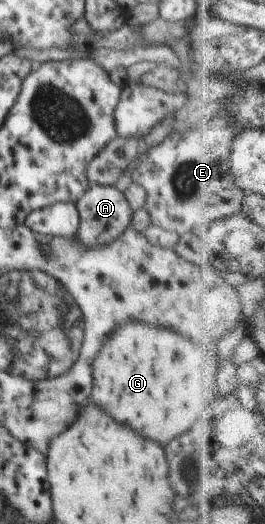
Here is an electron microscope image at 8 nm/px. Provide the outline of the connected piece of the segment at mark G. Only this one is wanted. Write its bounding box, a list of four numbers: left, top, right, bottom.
[92,321,220,444]

